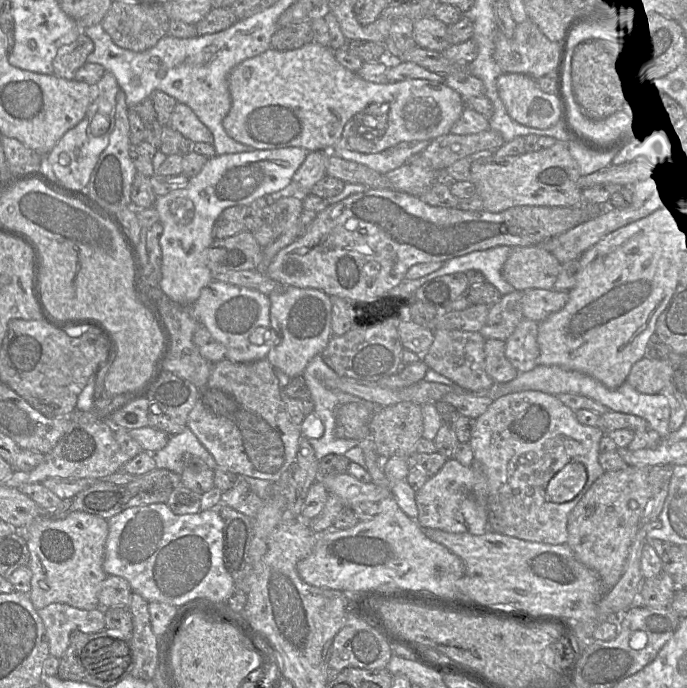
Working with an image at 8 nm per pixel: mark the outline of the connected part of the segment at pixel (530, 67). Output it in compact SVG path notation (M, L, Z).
M531 20L516 24L515 31L512 37L506 37L498 30L495 37L495 48L493 58L500 67L502 73L518 73L538 79L549 74L557 76L563 62L565 49L561 44L550 41Z

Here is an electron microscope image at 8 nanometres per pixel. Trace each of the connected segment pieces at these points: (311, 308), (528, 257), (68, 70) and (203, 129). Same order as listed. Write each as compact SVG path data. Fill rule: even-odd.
M287 286L283 287L283 290L273 291L269 295L270 301L271 301L271 309L270 309L270 328L274 329L277 334L279 335L279 338L281 339L280 343L276 346L274 346L267 355L267 360L270 362L270 364L274 367L274 369L279 369L283 373L285 373L289 378L295 378L299 375L302 375L304 369L307 367L308 363L311 361L311 359L317 355L321 354L322 351L326 348L328 345L330 337L332 334L332 298L328 296L326 293L324 293L321 290L318 289L312 289L312 288L298 288L294 286Z
M542 245L512 247L502 266L502 277L517 291L551 290L562 264Z
M81 32L72 43L61 46L53 59L54 74L74 79L75 72L87 61L87 56L94 50L94 43L90 37Z
M177 102L170 118L170 126L193 143L213 145L214 136L211 131L199 120L193 110L183 103Z

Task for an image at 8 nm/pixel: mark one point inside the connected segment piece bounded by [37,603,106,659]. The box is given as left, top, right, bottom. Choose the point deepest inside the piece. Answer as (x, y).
(60, 620)

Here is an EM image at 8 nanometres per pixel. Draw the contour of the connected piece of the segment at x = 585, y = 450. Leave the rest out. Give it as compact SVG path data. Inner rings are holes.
M534 390L508 393L496 398L475 421L469 444L474 453L475 463L482 467L487 479L490 530L532 542L552 545L567 543L569 514L592 484L605 472L599 462L600 441L605 432L598 426L581 424L576 418L575 411L563 404L556 395Z

